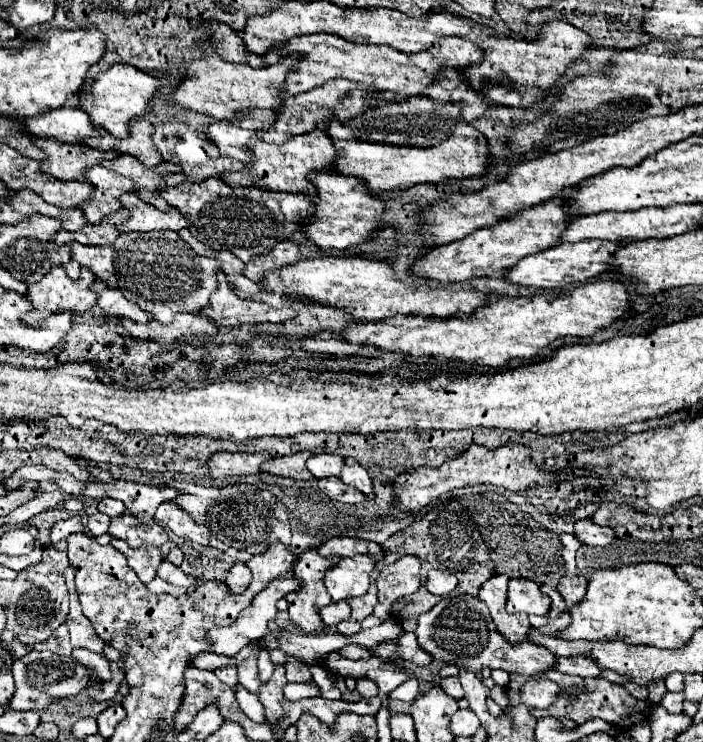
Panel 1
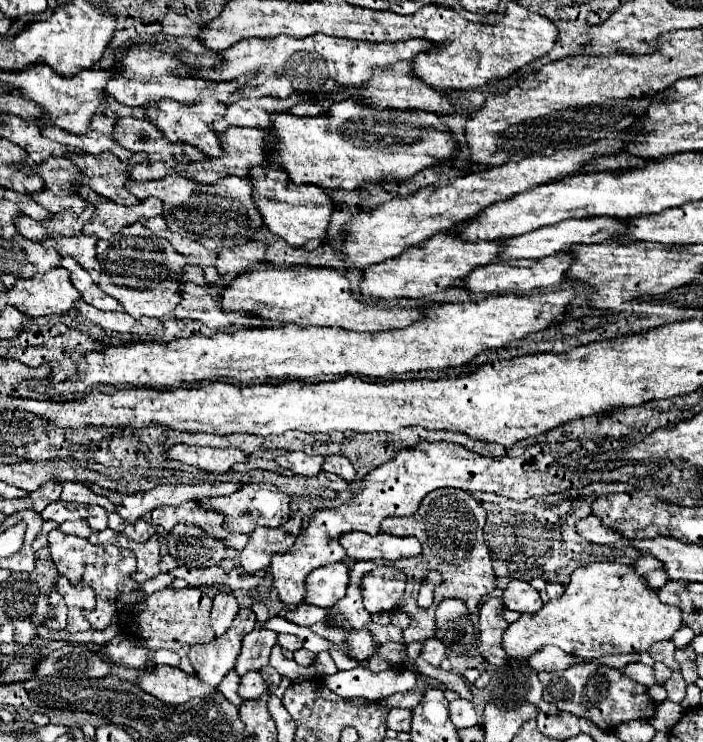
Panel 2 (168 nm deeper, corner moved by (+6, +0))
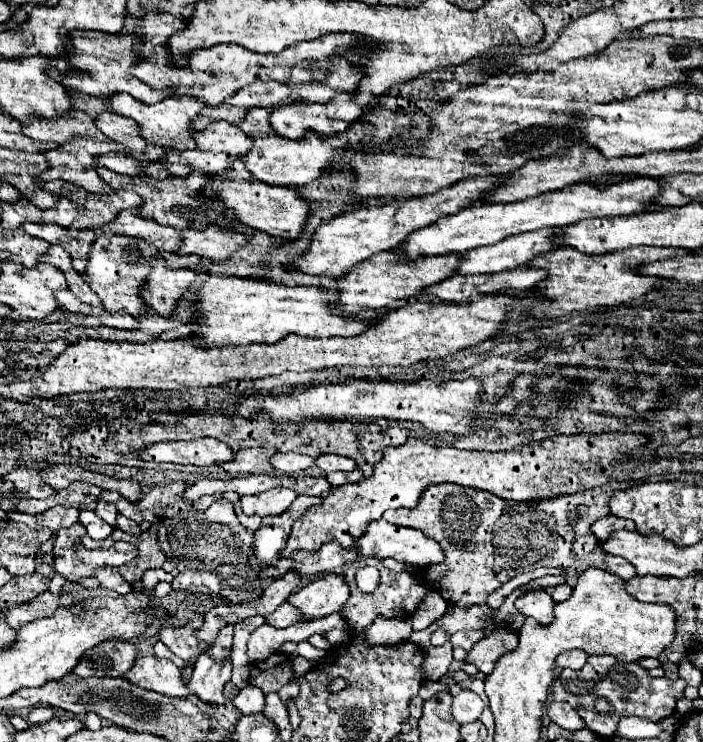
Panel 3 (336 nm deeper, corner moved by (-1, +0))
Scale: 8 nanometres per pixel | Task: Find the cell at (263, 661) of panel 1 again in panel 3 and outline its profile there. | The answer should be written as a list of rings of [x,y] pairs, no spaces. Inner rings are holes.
[[[247,685],[239,691],[239,695],[233,699],[233,705],[243,713],[243,715],[251,715],[251,713],[259,713],[265,707],[265,693],[261,689],[257,689],[255,685]]]

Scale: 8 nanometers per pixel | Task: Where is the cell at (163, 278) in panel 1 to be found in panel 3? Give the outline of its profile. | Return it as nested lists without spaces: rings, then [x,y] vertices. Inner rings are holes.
[[[109,233],[95,239],[83,279],[101,297],[105,311],[125,311],[133,317],[141,317],[147,313],[147,305],[145,301],[141,301],[141,285],[145,285],[145,277],[149,275],[149,269],[153,269],[153,265],[149,265],[153,257],[159,257],[153,245],[135,237],[121,237],[117,233]]]

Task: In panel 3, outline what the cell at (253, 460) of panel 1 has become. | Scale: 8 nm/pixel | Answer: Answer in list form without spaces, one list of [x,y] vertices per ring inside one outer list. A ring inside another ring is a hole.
[[[195,439],[195,441],[163,441],[141,451],[145,461],[169,461],[169,463],[191,463],[191,465],[221,465],[233,459],[233,449],[215,439]]]

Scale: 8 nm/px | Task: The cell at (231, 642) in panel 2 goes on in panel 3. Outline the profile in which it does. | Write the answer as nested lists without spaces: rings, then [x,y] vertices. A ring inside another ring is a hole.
[[[209,653],[199,655],[199,659],[193,665],[193,675],[187,683],[187,687],[199,695],[207,703],[225,703],[223,697],[223,685],[231,679],[231,659],[225,661],[213,661]]]

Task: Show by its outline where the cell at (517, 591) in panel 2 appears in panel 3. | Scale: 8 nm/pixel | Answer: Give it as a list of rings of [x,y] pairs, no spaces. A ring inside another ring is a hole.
[[[545,589],[529,591],[515,601],[519,613],[523,613],[525,617],[533,617],[541,625],[549,625],[553,621],[553,605],[555,603]]]

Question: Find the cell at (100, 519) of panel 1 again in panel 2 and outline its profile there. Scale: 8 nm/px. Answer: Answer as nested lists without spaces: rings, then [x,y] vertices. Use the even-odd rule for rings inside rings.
[[[102,507],[88,509],[88,523],[90,523],[90,527],[94,531],[108,529],[108,513],[106,513],[106,509],[102,509]]]

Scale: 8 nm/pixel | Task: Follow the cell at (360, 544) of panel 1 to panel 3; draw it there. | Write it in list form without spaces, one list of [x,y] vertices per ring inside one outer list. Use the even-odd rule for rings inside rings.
[[[385,519],[369,523],[367,533],[359,537],[359,541],[353,545],[353,549],[357,551],[357,555],[363,555],[363,557],[377,557],[377,559],[391,557],[395,561],[409,563],[413,567],[425,567],[425,565],[431,565],[431,563],[443,563],[443,559],[445,559],[443,549],[431,537],[425,537],[425,533],[421,533],[419,529],[397,527],[397,525],[393,525],[393,523],[385,521]]]

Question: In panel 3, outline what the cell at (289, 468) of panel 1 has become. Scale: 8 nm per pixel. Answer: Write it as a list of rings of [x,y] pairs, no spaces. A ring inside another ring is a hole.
[[[239,449],[235,453],[235,459],[229,463],[223,463],[221,467],[227,473],[241,473],[241,475],[249,475],[249,473],[269,473],[273,471],[273,467],[269,465],[269,449]]]

